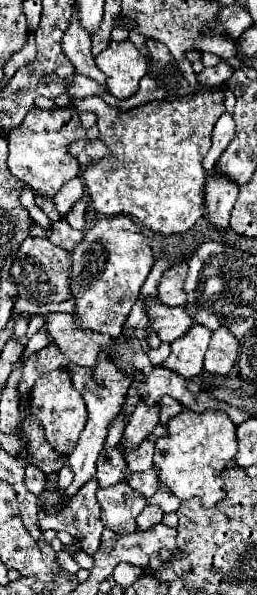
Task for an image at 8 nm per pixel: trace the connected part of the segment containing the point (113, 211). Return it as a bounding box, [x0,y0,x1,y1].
[83,86,225,234]

